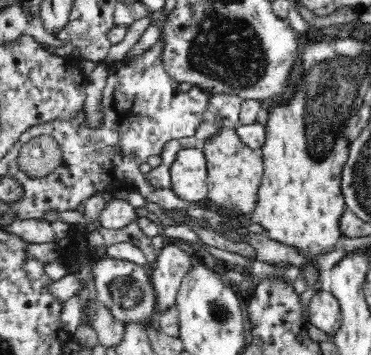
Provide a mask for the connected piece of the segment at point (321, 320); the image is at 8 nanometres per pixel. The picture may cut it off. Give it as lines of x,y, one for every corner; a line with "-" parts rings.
326,285
316,288
316,293
308,301
308,311
310,311
311,324
332,339
340,328
341,309
336,296

